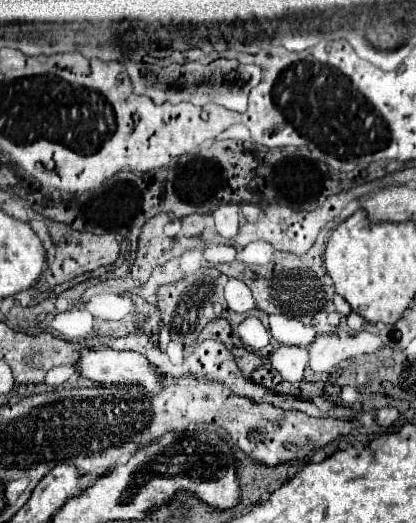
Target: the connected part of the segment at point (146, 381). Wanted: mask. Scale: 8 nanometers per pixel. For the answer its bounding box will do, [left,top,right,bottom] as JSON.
[75,348,161,392]

